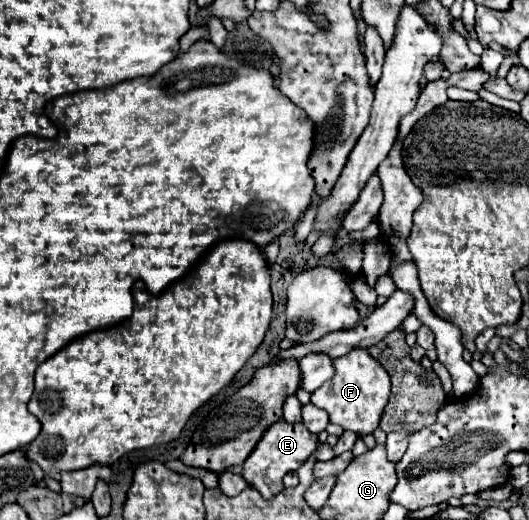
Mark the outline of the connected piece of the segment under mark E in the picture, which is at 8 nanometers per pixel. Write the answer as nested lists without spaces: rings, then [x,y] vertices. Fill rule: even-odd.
[[[279,420],[263,434],[251,456],[245,460],[241,476],[249,486],[259,490],[263,498],[273,498],[283,490],[283,476],[287,472],[295,472],[303,462],[307,462],[311,452],[317,450],[317,442],[317,434],[311,434],[305,424],[289,424],[285,420]]]

